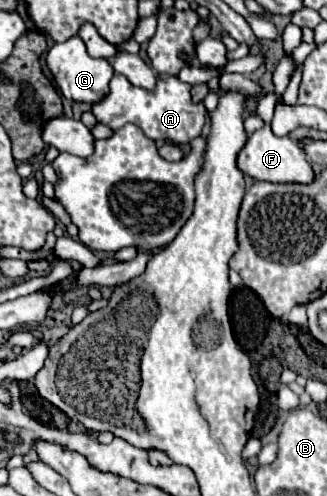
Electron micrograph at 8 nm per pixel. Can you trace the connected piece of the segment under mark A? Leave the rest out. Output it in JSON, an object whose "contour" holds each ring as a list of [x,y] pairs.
{"contour":[[[114,74],[108,98],[92,106],[92,112],[100,124],[110,126],[112,130],[120,130],[126,124],[136,124],[150,140],[166,140],[178,146],[190,144],[194,138],[200,136],[206,116],[204,104],[202,102],[194,104],[190,90],[192,90],[190,84],[182,82],[178,76],[172,74],[158,74],[156,86],[152,90],[134,86],[122,74]]]}

